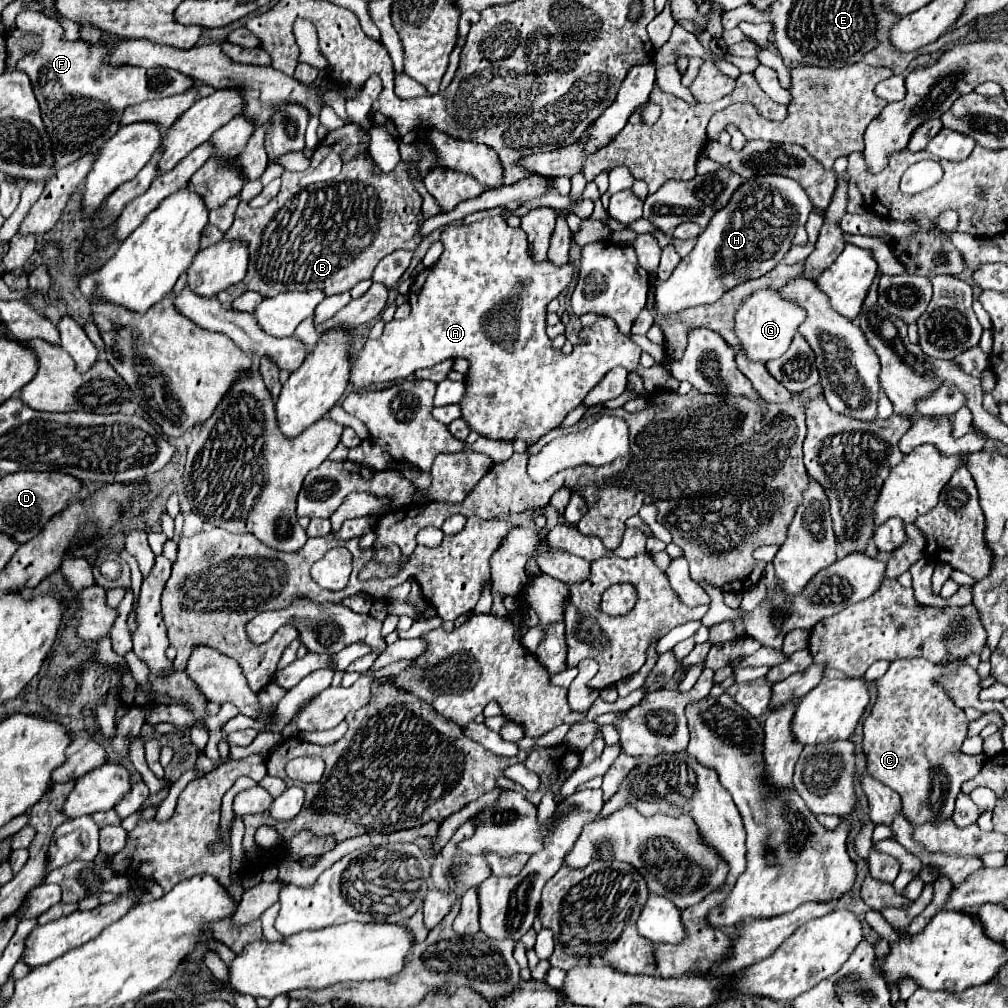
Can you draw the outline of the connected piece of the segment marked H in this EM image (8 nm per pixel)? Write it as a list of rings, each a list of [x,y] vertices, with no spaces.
[[[769,174],[745,180],[729,204],[711,218],[705,232],[699,234],[695,248],[673,270],[671,278],[657,282],[657,314],[671,316],[685,308],[713,304],[723,296],[723,292],[743,280],[759,278],[771,272],[789,252],[797,228],[807,222],[813,210],[815,206],[811,204],[807,192],[791,178]]]

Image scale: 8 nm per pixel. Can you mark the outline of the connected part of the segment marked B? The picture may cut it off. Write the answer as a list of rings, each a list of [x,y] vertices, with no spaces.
[[[355,158],[343,166],[341,176],[333,182],[301,188],[299,180],[301,172],[285,172],[281,176],[279,194],[263,208],[253,210],[247,202],[239,202],[235,222],[231,224],[229,232],[225,232],[225,238],[239,240],[249,248],[249,266],[245,278],[239,284],[217,294],[221,304],[231,304],[247,290],[259,292],[263,298],[271,298],[287,290],[307,292],[315,288],[319,288],[327,296],[341,294],[351,290],[357,282],[371,278],[375,266],[387,254],[399,248],[414,251],[419,246],[420,228],[423,224],[423,216],[419,215],[421,196],[415,192],[407,174],[407,164],[403,160],[391,174],[373,176],[369,172],[369,162],[365,158]]]

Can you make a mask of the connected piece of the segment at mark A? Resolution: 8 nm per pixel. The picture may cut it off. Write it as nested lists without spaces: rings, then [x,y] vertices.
[[[489,216],[489,218],[483,218],[479,222],[473,222],[473,224],[449,224],[443,234],[441,234],[441,242],[445,244],[445,252],[441,254],[439,262],[431,268],[425,268],[417,278],[415,282],[411,284],[411,290],[409,290],[409,304],[411,304],[411,314],[405,318],[405,320],[397,320],[397,322],[389,322],[381,334],[381,338],[377,340],[367,340],[363,350],[357,354],[357,356],[351,356],[349,362],[351,362],[351,376],[349,376],[349,384],[355,388],[355,390],[363,390],[363,388],[369,388],[373,384],[381,384],[381,382],[393,382],[393,380],[403,380],[407,376],[411,376],[415,370],[427,366],[427,364],[437,364],[441,360],[447,360],[447,358],[465,358],[469,362],[469,372],[465,374],[465,386],[467,386],[467,396],[463,396],[463,400],[459,402],[461,406],[461,418],[469,424],[469,428],[473,432],[479,432],[483,438],[489,438],[489,440],[505,440],[505,442],[513,442],[513,440],[523,440],[527,444],[527,448],[533,446],[539,438],[543,438],[547,432],[551,432],[555,426],[559,426],[563,422],[563,418],[573,410],[577,408],[585,396],[589,394],[591,388],[595,388],[595,384],[599,384],[599,380],[609,372],[613,370],[615,366],[625,366],[629,372],[633,372],[639,364],[639,356],[641,356],[641,348],[625,334],[621,334],[617,330],[617,324],[609,318],[609,316],[601,316],[593,326],[587,326],[587,328],[581,328],[579,332],[579,342],[575,344],[573,352],[569,356],[565,356],[563,352],[557,352],[551,344],[551,340],[547,338],[545,334],[545,314],[547,314],[547,304],[555,298],[555,286],[557,286],[557,280],[569,280],[573,278],[573,266],[571,264],[565,264],[563,268],[557,268],[553,266],[549,260],[547,262],[541,262],[541,264],[535,264],[533,258],[529,256],[529,246],[527,246],[527,236],[521,228],[511,228],[509,224],[503,222],[501,216]]]

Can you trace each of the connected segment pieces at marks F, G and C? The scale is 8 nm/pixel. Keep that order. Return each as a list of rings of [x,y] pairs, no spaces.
[[[21,10],[17,16],[17,28],[23,32],[35,32],[45,40],[43,48],[39,52],[25,54],[17,68],[31,78],[47,134],[51,136],[55,170],[101,148],[119,130],[121,116],[127,106],[175,96],[193,86],[189,76],[169,68],[145,70],[139,66],[109,66],[103,62],[109,54],[107,48],[101,44],[87,46],[81,40],[61,42],[63,28],[35,10]]]
[[[759,290],[745,300],[741,310],[735,316],[735,336],[739,338],[739,346],[749,360],[767,362],[779,358],[787,352],[799,324],[805,320],[803,308],[793,302],[785,302],[779,292],[773,290]]]
[[[923,658],[895,660],[891,662],[885,676],[875,680],[877,700],[863,724],[863,750],[869,760],[867,772],[901,796],[903,814],[911,824],[925,824],[927,820],[949,820],[953,814],[955,798],[961,792],[961,784],[973,778],[975,772],[979,772],[979,768],[983,766],[981,760],[985,760],[985,756],[981,758],[981,754],[979,756],[959,754],[959,748],[967,736],[969,720],[965,712],[957,708],[953,700],[943,692],[943,688],[939,688],[939,684],[935,682],[937,676],[957,666],[959,666],[957,662],[951,666],[939,666]]]

